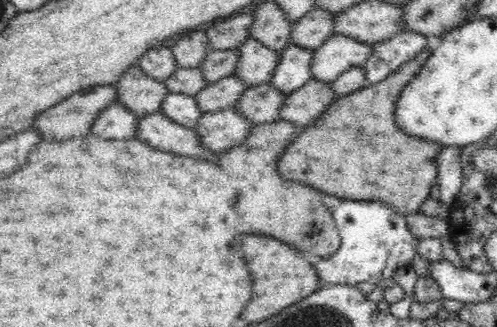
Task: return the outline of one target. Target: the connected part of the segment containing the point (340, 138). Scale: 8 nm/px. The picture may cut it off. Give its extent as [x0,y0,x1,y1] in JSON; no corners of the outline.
[278,38,442,216]

